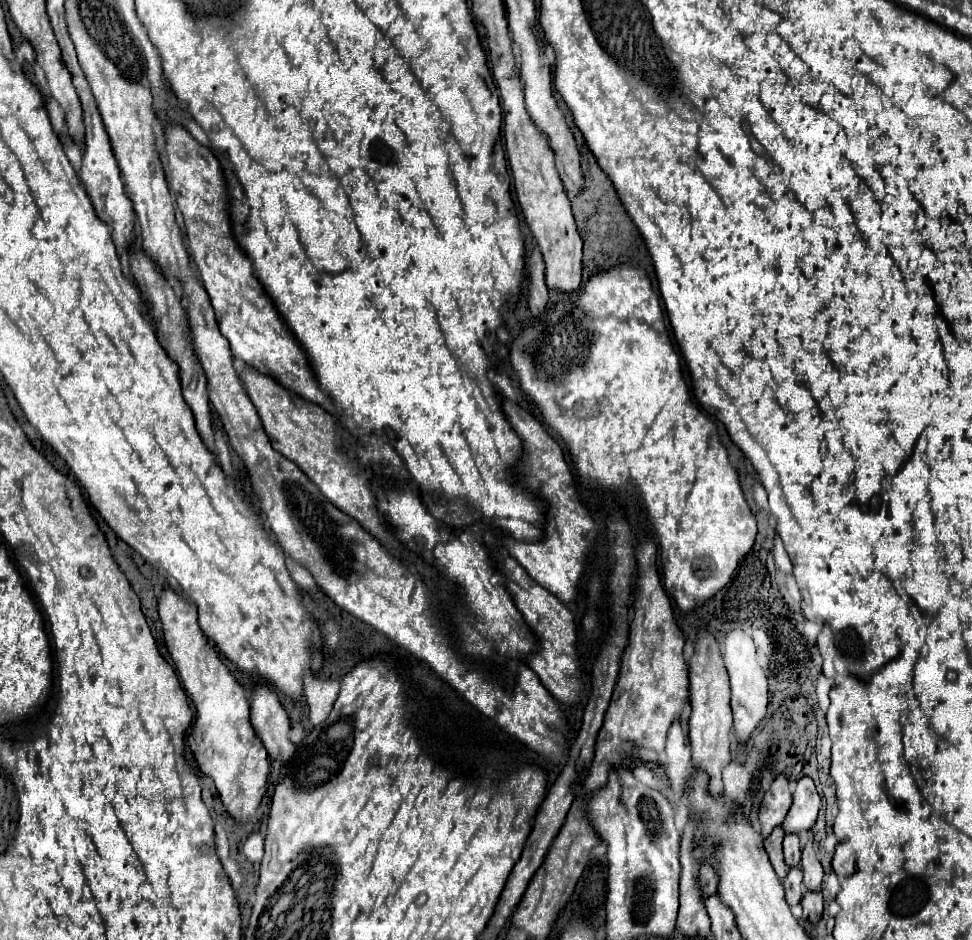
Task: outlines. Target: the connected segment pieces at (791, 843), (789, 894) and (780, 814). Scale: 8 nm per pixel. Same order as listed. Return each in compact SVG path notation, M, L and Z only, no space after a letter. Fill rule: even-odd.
M796 834L784 836L784 858L786 858L788 866L800 862L800 840Z
M792 866L786 880L784 880L784 890L786 890L786 902L796 904L800 902L804 894L804 884L802 884L802 870L800 866Z
M778 774L774 782L770 784L768 792L764 794L762 806L760 806L760 824L764 838L772 832L774 826L780 826L790 810L792 804L792 794L788 788L788 778L786 774Z

